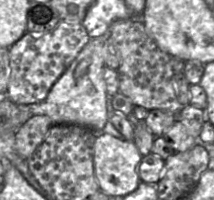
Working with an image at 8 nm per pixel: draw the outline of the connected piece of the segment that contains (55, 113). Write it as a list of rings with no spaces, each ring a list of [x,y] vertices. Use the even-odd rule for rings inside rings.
[[[107,32],[102,36],[91,38],[91,40],[87,43],[87,45],[83,48],[83,50],[80,52],[80,54],[77,56],[77,58],[73,61],[73,63],[70,65],[70,67],[67,69],[67,71],[57,80],[57,82],[53,85],[51,88],[46,100],[40,104],[25,104],[25,105],[39,105],[41,106],[41,112],[45,115],[47,115],[53,124],[75,124],[75,125],[81,125],[84,127],[87,127],[91,130],[93,130],[95,133],[101,133],[104,126],[106,125],[108,121],[107,117],[107,108],[106,108],[106,99],[107,99],[107,92],[106,92],[106,83],[103,78],[103,72],[105,68],[105,56],[106,56],[106,43],[109,41],[110,33]]]

